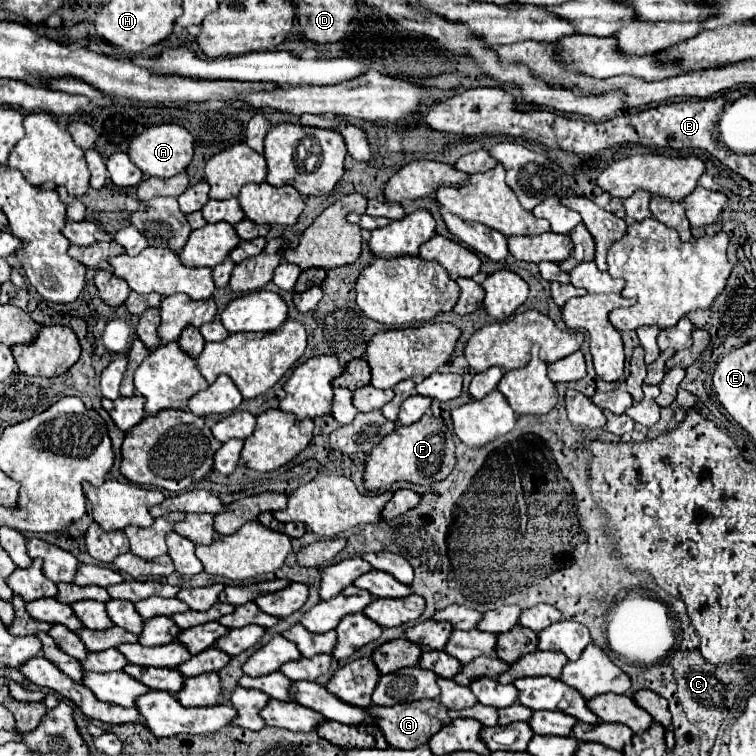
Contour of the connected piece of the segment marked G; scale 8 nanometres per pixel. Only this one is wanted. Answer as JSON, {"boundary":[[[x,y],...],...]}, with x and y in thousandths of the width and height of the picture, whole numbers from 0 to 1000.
{"boundary":[[[550,926],[550,929],[534,929],[534,931],[524,931],[524,934],[489,934],[487,944],[492,947],[492,952],[497,952],[495,958],[505,966],[508,976],[513,979],[513,984],[519,989],[529,989],[529,992],[542,992],[550,987],[563,984],[585,960],[590,960],[595,955],[593,950],[593,939],[587,934],[582,934],[577,926]]]}

